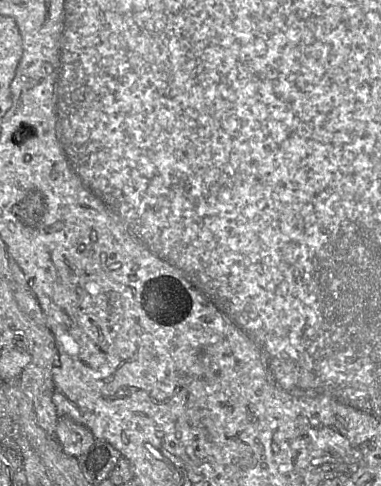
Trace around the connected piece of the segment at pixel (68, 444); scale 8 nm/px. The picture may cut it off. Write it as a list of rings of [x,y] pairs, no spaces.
[[[65,416],[58,417],[55,438],[63,451],[73,457],[85,453],[95,440],[92,432],[86,426]]]

